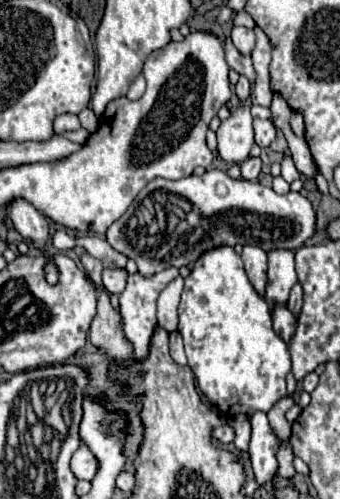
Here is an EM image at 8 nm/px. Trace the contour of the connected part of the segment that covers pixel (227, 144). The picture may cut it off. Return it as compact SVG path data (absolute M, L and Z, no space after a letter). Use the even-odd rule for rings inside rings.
M239 106L217 130L219 156L229 164L241 164L249 158L253 140L253 117L250 106Z

